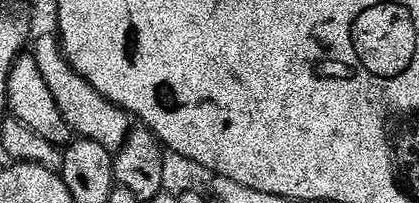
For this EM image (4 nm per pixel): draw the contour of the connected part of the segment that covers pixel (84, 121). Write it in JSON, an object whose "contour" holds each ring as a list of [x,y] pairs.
{"contour":[[[50,32],[50,34],[42,34],[37,38],[38,35],[32,42],[32,53],[36,65],[40,68],[53,98],[56,99],[56,108],[60,108],[71,131],[78,138],[92,140],[112,152],[119,151],[131,132],[131,115],[121,110],[116,104],[112,104],[112,100],[100,96],[100,92],[96,92],[96,88],[92,88],[92,84],[88,84],[84,76],[80,76],[73,70],[62,52],[57,33]]]}

